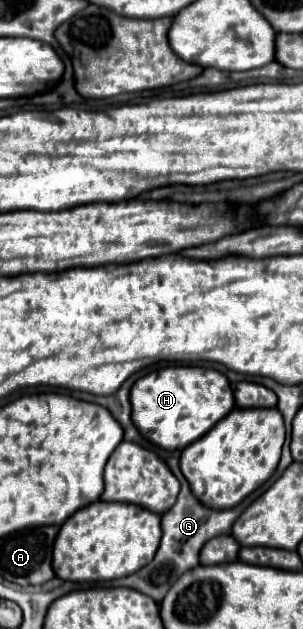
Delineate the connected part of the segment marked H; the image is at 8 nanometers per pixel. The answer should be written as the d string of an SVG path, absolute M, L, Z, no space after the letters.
M162 367L140 377L132 391L132 421L154 445L176 451L208 433L222 417L234 409L234 395L228 379L216 369L204 367Z

